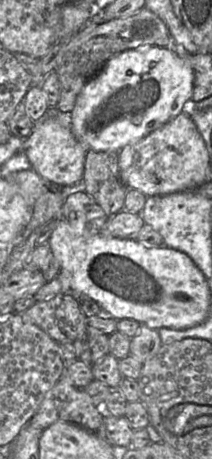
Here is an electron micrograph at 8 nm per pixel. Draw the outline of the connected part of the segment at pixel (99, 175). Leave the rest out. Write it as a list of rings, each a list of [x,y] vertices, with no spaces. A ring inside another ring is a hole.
[[[87,150],[83,176],[84,190],[104,209],[114,215],[125,207],[128,188],[121,179],[118,152]]]

